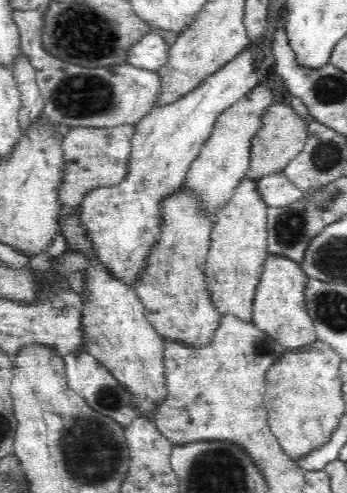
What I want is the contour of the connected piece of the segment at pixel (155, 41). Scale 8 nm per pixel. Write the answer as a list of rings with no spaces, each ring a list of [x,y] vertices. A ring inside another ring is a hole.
[[[150,31],[130,46],[126,63],[138,69],[157,72],[166,63],[169,47],[160,33]]]

